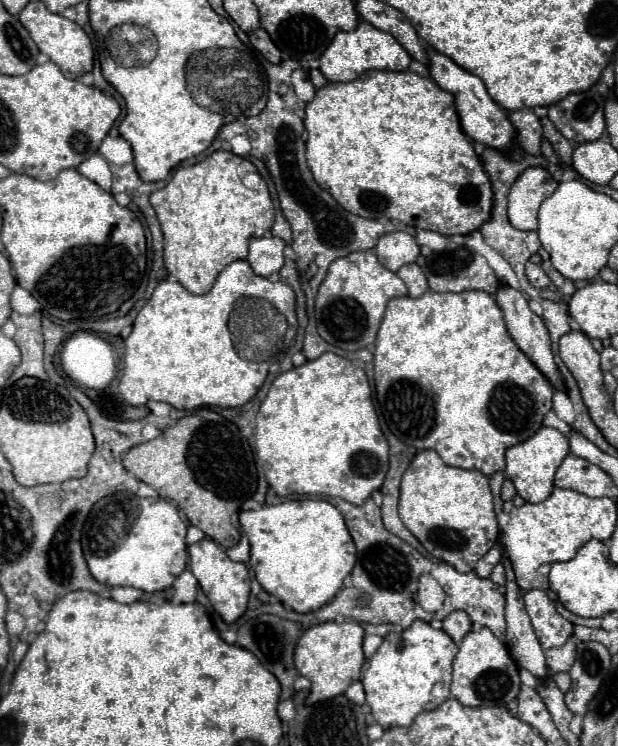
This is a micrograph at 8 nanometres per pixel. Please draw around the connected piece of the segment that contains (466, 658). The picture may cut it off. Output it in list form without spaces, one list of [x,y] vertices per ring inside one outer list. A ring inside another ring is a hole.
[[[478,627],[462,639],[458,653],[454,657],[454,675],[450,693],[462,705],[468,707],[492,707],[492,705],[506,707],[510,701],[518,697],[520,693],[518,667],[508,655],[508,649],[496,639],[496,635],[488,627]],[[462,677],[468,681],[462,681]]]

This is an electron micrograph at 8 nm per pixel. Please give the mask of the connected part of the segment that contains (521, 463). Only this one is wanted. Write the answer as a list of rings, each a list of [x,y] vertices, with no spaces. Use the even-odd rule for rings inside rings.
[[[540,427],[530,439],[506,451],[506,477],[514,483],[518,495],[528,503],[542,503],[554,491],[554,473],[570,453],[568,437],[554,427]]]

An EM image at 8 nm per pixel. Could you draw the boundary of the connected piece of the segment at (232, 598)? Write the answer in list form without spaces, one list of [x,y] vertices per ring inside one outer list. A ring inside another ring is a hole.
[[[202,539],[188,547],[190,553],[190,571],[198,579],[202,591],[210,599],[212,607],[220,613],[226,623],[234,623],[246,609],[250,599],[250,573],[244,563],[232,561],[226,551],[212,539]]]

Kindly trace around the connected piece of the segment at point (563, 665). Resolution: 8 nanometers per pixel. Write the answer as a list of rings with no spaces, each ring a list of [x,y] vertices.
[[[572,639],[568,643],[564,643],[564,647],[554,647],[554,649],[546,651],[546,665],[554,673],[570,671],[574,659],[576,659],[576,643]]]

